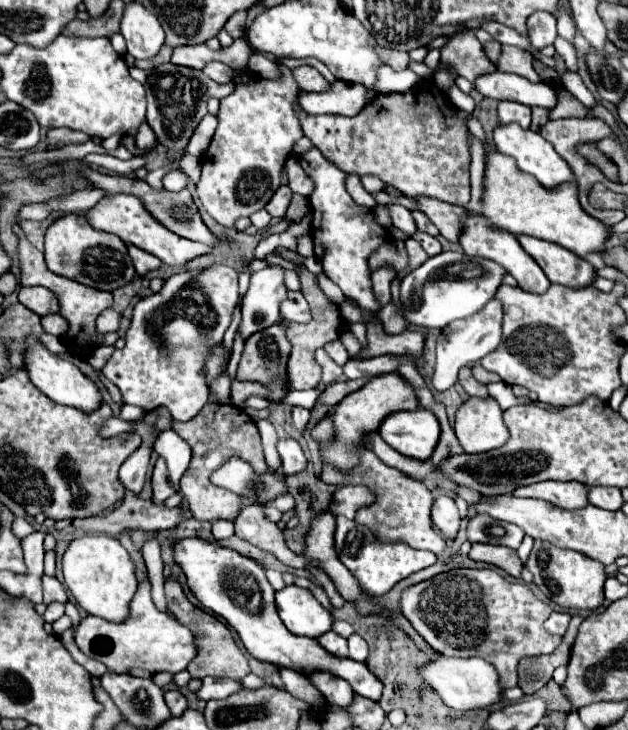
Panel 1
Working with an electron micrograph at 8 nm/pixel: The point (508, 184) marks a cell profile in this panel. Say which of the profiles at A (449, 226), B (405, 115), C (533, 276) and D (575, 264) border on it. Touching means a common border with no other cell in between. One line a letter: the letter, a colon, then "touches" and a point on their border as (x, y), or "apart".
A: apart
B: touches (467, 125)
C: touches (482, 190)
D: touches (552, 242)

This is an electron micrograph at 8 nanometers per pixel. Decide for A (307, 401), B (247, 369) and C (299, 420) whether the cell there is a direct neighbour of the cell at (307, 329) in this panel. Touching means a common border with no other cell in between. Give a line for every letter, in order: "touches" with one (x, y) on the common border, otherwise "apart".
A: touches (303, 390)
B: touches (286, 371)
C: apart

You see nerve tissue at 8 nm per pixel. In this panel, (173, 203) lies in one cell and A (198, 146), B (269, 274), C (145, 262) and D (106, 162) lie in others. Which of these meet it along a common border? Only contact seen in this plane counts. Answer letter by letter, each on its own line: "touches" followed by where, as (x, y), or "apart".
A: apart
B: apart
C: apart
D: touches (112, 173)

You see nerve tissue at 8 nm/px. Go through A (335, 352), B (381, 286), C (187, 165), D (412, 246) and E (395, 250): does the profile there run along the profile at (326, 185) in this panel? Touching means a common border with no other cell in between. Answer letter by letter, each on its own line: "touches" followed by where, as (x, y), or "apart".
A: apart
B: touches (372, 289)
C: apart
D: apart
E: touches (374, 251)

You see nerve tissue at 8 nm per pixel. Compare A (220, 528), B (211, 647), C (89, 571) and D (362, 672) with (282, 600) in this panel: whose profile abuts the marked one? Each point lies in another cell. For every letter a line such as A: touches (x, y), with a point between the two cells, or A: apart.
A: apart
B: apart
C: apart
D: touches (285, 625)

